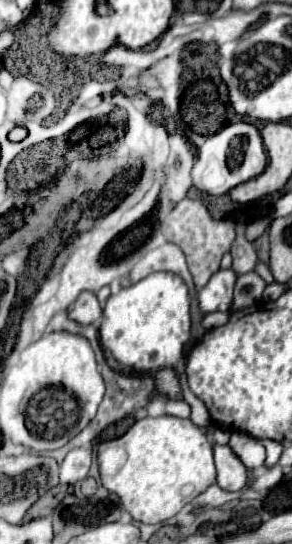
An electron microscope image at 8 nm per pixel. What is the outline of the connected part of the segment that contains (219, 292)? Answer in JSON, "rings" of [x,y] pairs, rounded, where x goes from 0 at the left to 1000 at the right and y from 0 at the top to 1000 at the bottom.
{"rings":[[[795,494],[747,498],[726,506],[705,528],[678,535],[678,561],[692,583],[726,572],[795,572],[795,535],[808,520],[808,502]]]}

